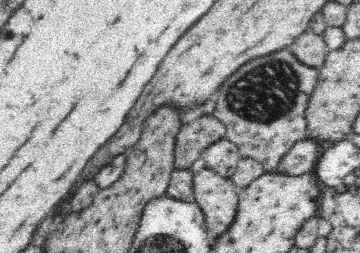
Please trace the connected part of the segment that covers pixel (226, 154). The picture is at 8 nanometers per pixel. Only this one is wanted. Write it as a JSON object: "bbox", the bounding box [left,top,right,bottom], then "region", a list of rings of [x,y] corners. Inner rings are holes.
{"bbox":[201,138,242,178],"region":[[[226,138],[207,146],[201,156],[206,168],[227,178],[234,174],[238,161],[242,158],[238,147]]]}

